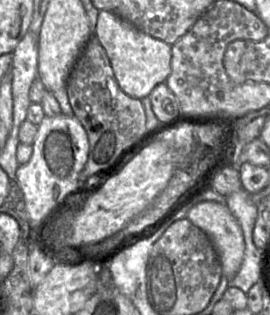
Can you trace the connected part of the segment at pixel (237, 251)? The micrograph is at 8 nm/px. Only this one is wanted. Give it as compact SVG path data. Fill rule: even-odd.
M203 201L186 217L210 239L222 266L222 276L230 282L240 270L245 242L242 228L225 203Z

